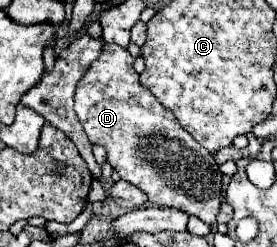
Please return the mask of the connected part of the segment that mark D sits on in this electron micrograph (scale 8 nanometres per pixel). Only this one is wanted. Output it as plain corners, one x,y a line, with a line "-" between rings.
104,45
102,55
80,79
74,111
90,139
108,151
108,163
124,181
134,183
158,207
180,209
188,215
216,225
220,211
222,173
210,151
188,135
172,111
168,111
138,79
130,53
118,45

